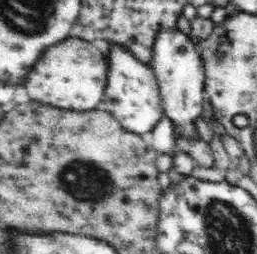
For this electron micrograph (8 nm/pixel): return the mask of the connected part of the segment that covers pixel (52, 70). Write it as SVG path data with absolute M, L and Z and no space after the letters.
M81 38L65 39L33 65L25 81L25 89L33 101L73 111L89 111L97 108L103 99L103 89L107 83L107 63L105 53Z

